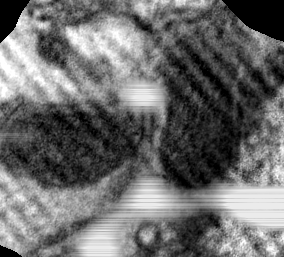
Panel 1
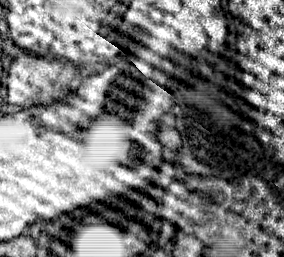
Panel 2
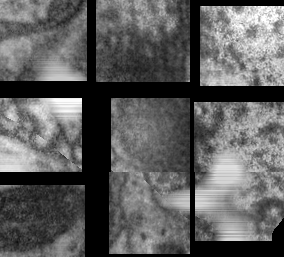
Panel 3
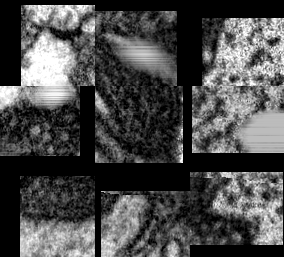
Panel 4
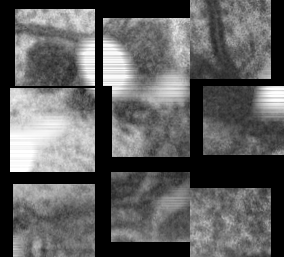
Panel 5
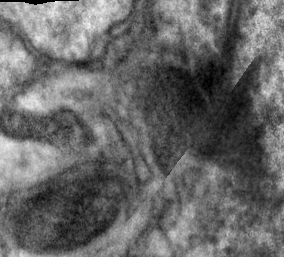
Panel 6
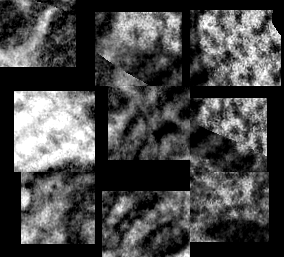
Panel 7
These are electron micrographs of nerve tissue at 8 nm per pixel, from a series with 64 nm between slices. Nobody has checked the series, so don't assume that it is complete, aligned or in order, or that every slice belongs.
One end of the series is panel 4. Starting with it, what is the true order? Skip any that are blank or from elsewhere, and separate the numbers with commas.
4, 1, 6, 3, 2, 7, 5

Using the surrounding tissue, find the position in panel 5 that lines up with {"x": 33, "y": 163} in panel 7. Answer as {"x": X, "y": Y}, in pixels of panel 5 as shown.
{"x": 49, "y": 189}

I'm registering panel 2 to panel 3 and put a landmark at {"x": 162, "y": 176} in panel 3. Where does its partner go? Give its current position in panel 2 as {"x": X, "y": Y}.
{"x": 235, "y": 194}

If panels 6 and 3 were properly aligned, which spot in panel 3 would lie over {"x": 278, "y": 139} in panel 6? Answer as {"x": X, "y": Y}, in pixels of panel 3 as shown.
{"x": 207, "y": 154}

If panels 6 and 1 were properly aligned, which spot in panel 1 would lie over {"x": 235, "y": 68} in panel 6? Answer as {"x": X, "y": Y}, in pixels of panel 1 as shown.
{"x": 274, "y": 104}

